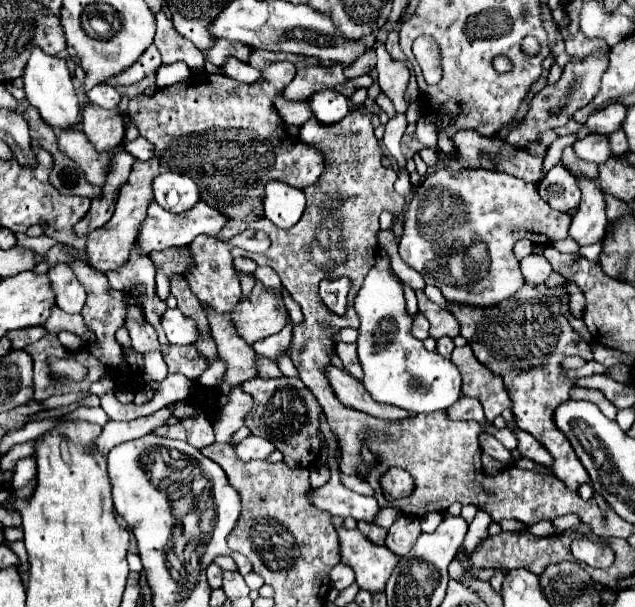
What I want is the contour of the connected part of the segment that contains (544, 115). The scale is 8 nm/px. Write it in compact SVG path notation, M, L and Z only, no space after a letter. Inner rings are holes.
M592 56L592 60L570 60L566 64L560 80L554 82L554 84L544 86L544 90L540 90L534 96L534 100L530 104L530 110L528 110L526 118L522 120L522 128L520 128L520 124L512 126L512 130L508 134L508 144L512 144L514 148L516 146L526 148L528 144L540 142L542 132L546 132L550 128L564 126L578 108L582 108L584 104L588 104L596 96L596 92L600 90L600 78L602 78L606 66L608 66L606 56Z

